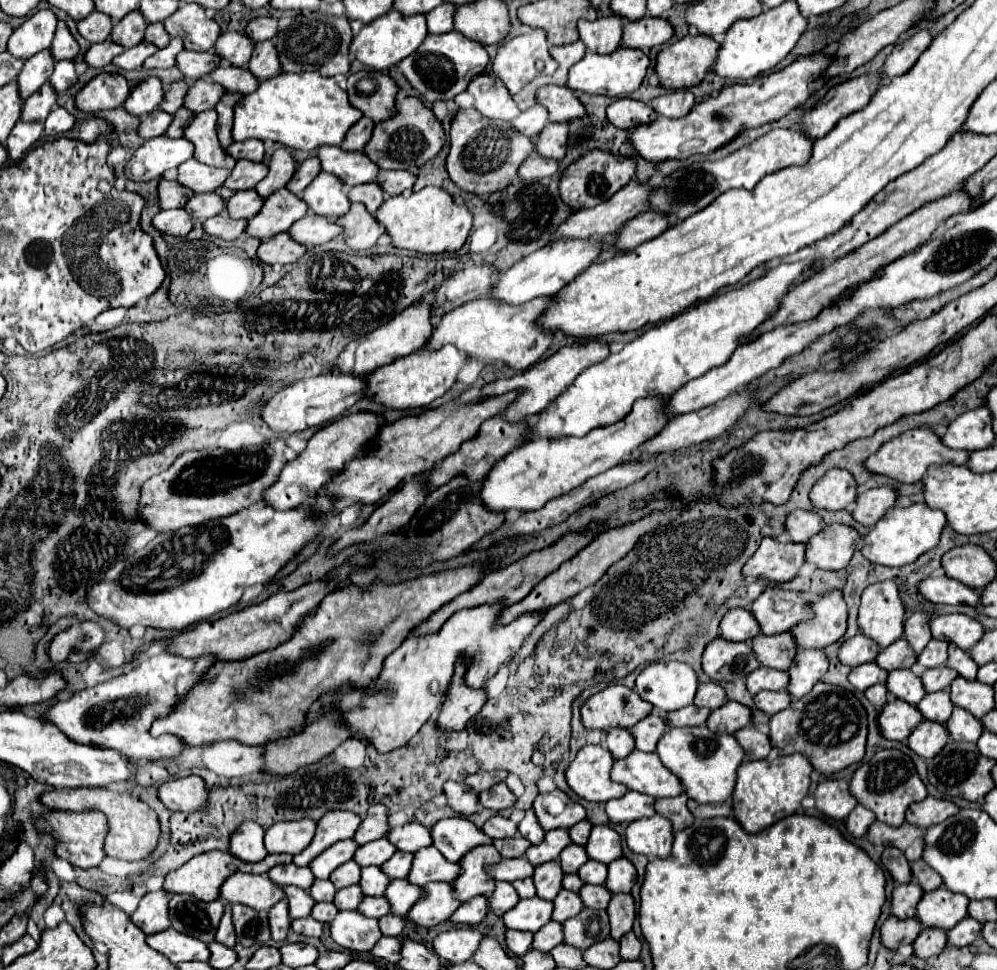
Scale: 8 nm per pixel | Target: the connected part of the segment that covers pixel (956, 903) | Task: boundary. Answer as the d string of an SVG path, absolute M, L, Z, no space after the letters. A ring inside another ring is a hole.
M940 887L922 897L916 915L924 927L940 927L948 931L964 917L968 917L968 903L968 897Z

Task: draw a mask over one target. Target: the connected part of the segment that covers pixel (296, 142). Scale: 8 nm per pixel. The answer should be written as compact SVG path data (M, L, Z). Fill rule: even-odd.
M318 71L282 73L260 81L258 89L244 95L234 109L234 141L272 139L290 149L312 151L322 145L340 145L348 129L362 117L362 111L352 107L346 91L334 77L322 77Z

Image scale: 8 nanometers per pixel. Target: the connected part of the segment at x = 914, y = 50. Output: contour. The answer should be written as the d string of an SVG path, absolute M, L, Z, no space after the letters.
M920 29L914 35L910 35L904 43L898 43L894 47L894 51L888 55L884 67L882 67L882 75L888 79L902 75L904 71L908 71L916 59L920 57L920 53L932 43L934 35L928 29Z

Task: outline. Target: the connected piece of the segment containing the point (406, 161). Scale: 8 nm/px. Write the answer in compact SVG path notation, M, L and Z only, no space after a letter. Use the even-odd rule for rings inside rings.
M418 97L400 99L396 109L398 113L392 119L376 123L372 139L368 141L368 147L364 151L380 169L418 169L432 157L436 157L438 151L444 147L444 127L432 113L432 109L426 107Z

